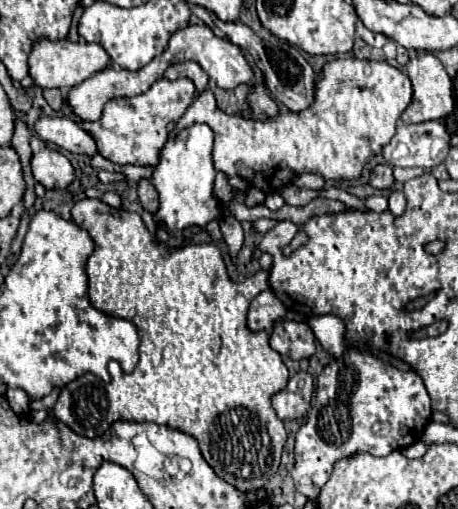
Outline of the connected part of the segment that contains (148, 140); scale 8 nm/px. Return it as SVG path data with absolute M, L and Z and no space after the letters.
M181 77L175 81L157 79L149 91L135 97L119 97L105 105L101 121L85 125L93 133L99 153L119 165L155 165L161 155L161 145L165 145L169 131L183 117L191 101L195 99L195 85L191 79Z

